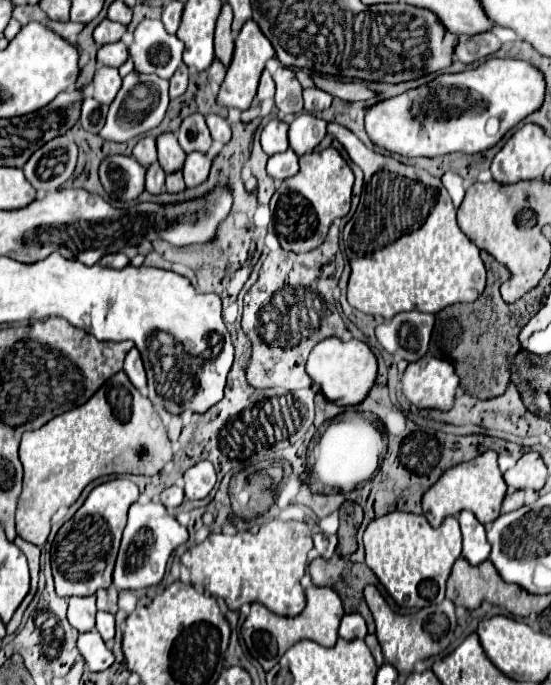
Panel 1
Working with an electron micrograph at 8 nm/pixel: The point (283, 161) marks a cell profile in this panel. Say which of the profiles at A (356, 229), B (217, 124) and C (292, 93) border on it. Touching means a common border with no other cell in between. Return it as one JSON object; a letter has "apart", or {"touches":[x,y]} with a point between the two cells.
{"A":"apart","B":"apart","C":"apart"}

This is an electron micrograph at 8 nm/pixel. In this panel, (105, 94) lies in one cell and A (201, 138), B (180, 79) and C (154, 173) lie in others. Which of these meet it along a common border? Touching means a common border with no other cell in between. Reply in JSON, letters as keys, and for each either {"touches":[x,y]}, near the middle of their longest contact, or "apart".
{"A":"apart","B":"apart","C":"apart"}

